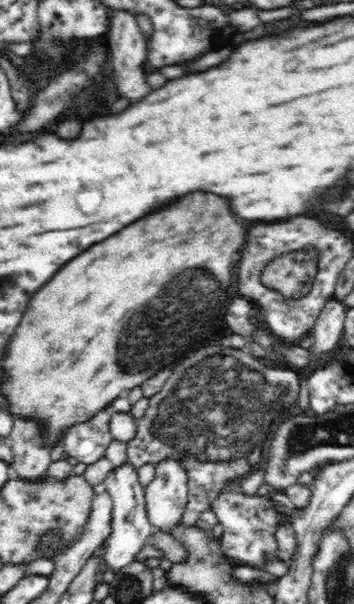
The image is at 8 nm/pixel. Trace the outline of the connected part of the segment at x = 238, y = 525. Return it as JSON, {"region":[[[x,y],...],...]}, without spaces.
{"region":[[[243,477],[231,481],[212,504],[212,510],[215,512],[219,524],[223,526],[223,535],[222,539],[220,539],[223,545],[222,550],[227,558],[238,559],[253,568],[265,567],[269,562],[279,561],[277,557],[278,544],[275,537],[275,533],[279,525],[281,525],[279,524],[279,516],[277,516],[277,511],[275,511],[273,499],[259,497],[257,493],[253,496],[247,496],[247,494],[243,494],[242,485]]]}

